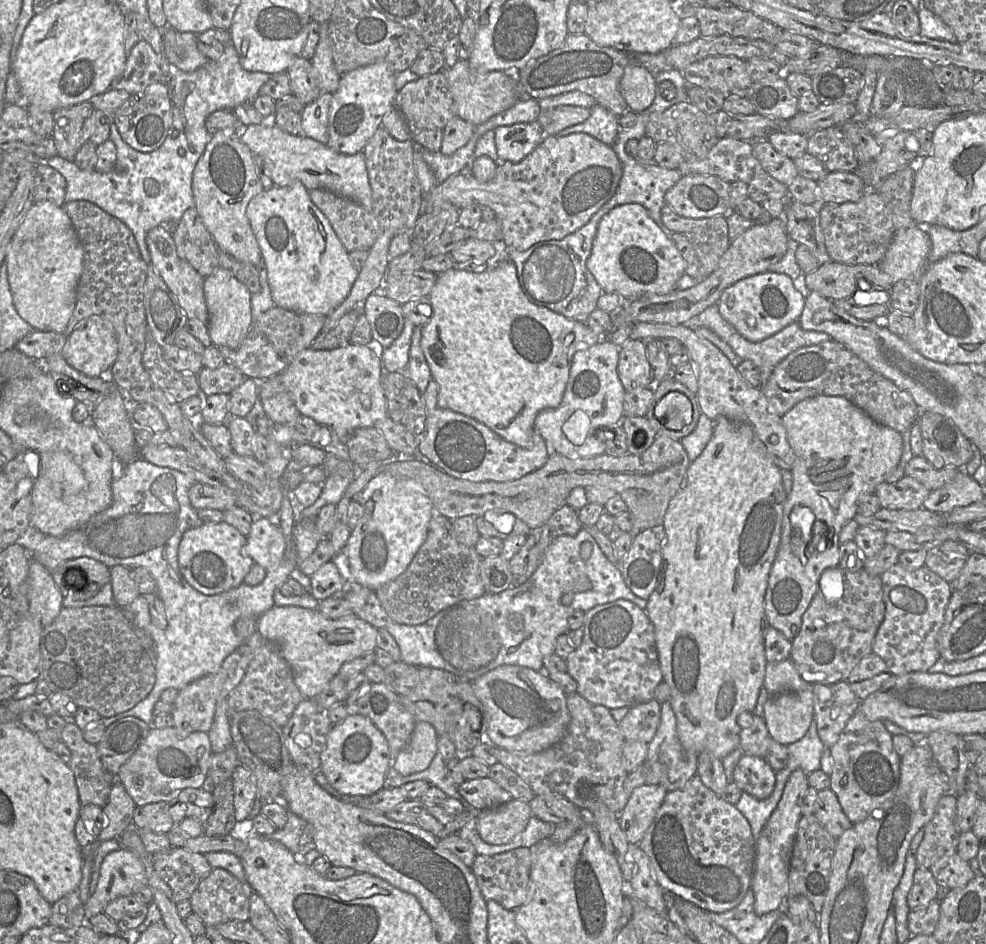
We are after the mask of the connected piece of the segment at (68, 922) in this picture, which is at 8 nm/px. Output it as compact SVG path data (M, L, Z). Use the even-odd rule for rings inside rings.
M78 890L70 892L52 904L49 924L61 928L72 928L86 923L84 906Z

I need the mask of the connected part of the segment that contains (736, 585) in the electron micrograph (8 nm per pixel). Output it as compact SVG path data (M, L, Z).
M719 417L714 421L710 441L702 453L690 463L683 486L669 502L663 520L666 539L662 547L657 585L647 599L646 613L654 625L660 668L663 681L670 688L669 701L676 716L678 738L683 748L689 753L699 755L707 751L722 760L739 747L742 728L738 724L738 716L746 711L753 713L755 710L760 689L764 685L767 665L764 638L766 629L770 625L765 614L764 599L768 577L780 543L783 509L787 496L782 482L781 469L768 456L764 444L755 436L751 426L735 423L726 417Z

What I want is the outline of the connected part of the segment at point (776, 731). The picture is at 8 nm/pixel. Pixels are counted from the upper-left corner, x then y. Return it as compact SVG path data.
M812 690L769 696L764 704L763 719L771 738L789 745L800 740L814 717Z

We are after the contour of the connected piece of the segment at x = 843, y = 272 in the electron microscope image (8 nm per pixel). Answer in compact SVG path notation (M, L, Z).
M836 261L821 264L816 270L804 275L805 289L817 291L830 301L851 297L857 290L862 292L871 287L890 291L894 282L876 264L846 265Z

